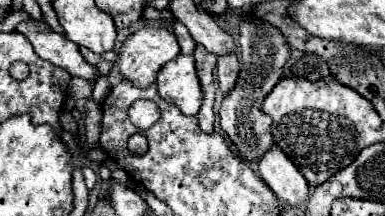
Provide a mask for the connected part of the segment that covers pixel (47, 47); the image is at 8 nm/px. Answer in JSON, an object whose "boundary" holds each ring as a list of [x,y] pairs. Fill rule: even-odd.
{"boundary":[[[27,20],[27,22],[21,22],[17,30],[27,36],[27,40],[31,42],[39,58],[65,68],[71,76],[85,78],[85,80],[97,78],[97,68],[85,62],[85,58],[79,52],[79,46],[67,40],[65,36],[53,32],[47,24],[37,20]]]}

